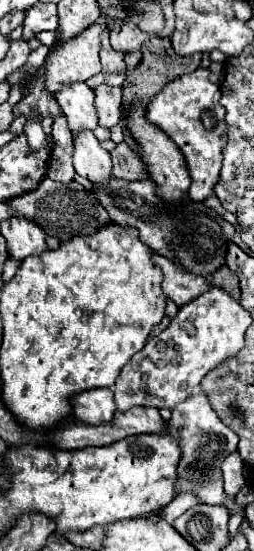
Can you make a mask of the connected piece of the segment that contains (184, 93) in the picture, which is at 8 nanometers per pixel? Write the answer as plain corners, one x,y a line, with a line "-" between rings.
197,68
191,74
177,76
169,84
165,84
163,92
155,94
155,100
151,100
147,108
147,120
151,124
157,124
163,132
169,134
169,138
179,146
187,160
187,168
191,174
191,200
203,202
205,198
213,196
213,186
219,180
219,170
223,162
221,148
225,146
225,114
223,106
219,104
221,92
219,86
209,82
209,70

